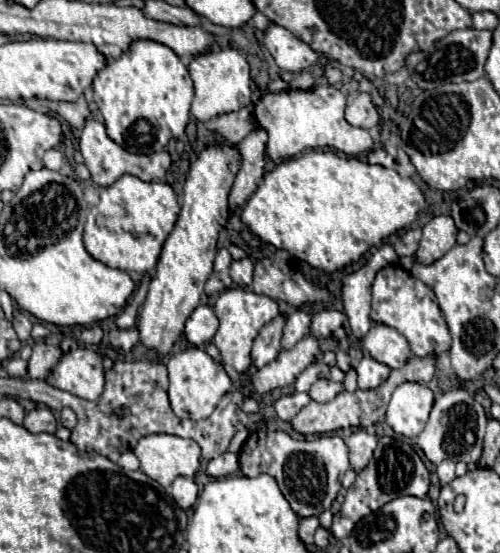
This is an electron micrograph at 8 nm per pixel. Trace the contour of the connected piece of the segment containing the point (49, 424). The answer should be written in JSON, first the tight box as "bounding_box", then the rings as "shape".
{"bounding_box":[23,408,57,434],"shape":[[[33,408],[31,412],[25,414],[23,426],[29,432],[49,432],[55,434],[57,430],[57,420],[49,408]]]}

